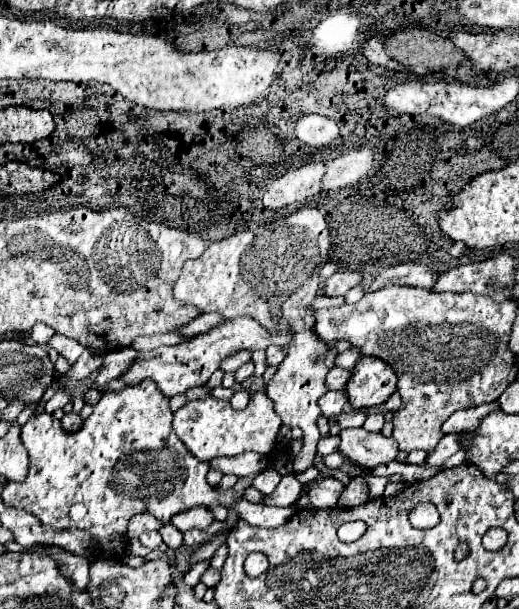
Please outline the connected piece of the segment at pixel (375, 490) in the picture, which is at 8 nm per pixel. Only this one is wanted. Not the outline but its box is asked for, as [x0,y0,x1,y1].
[364,475,390,499]

